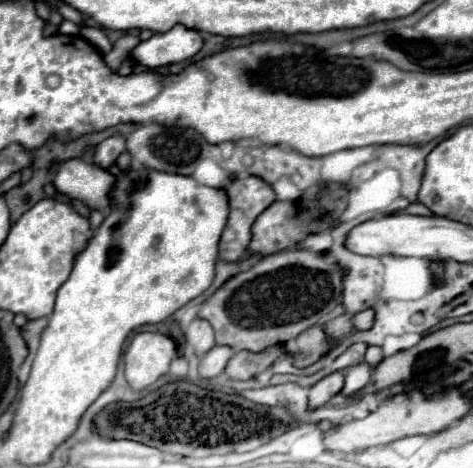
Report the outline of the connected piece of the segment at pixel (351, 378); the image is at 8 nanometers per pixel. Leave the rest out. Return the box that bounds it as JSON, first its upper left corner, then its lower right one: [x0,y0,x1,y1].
[343,363,371,395]

